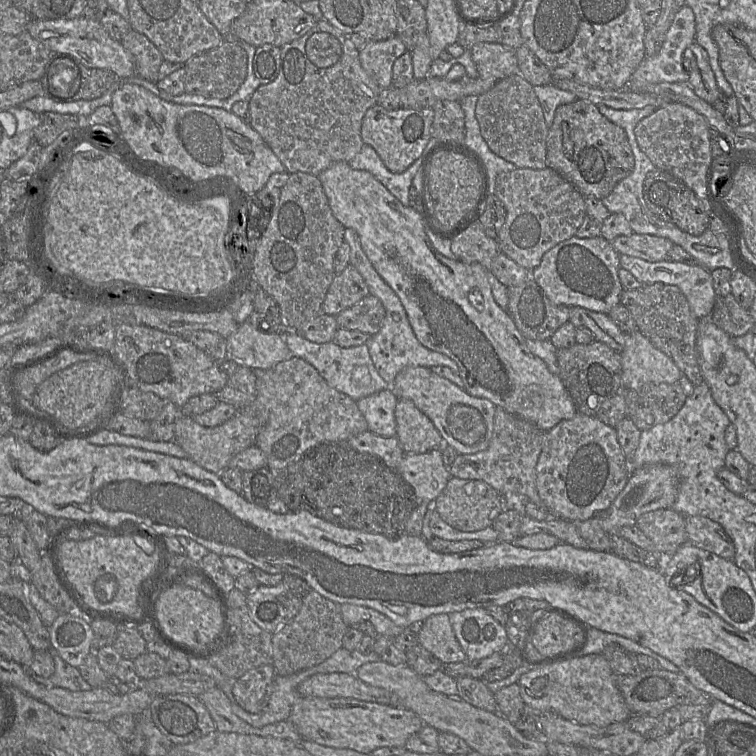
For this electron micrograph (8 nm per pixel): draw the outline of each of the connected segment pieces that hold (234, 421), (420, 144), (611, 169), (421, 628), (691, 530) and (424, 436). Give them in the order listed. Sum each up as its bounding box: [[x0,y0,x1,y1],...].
[[174,412,258,474],[361,104,431,173],[546,99,634,200],[418,614,467,663],[685,515,734,559],[394,398,444,454]]

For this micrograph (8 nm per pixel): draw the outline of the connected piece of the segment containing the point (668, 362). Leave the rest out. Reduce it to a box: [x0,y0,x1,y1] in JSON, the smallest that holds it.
[620,330,682,390]

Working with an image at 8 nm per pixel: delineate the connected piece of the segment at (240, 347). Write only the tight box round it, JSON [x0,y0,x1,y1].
[227,315,291,370]

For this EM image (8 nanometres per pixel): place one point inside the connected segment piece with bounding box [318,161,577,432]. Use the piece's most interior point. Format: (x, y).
(449, 304)

